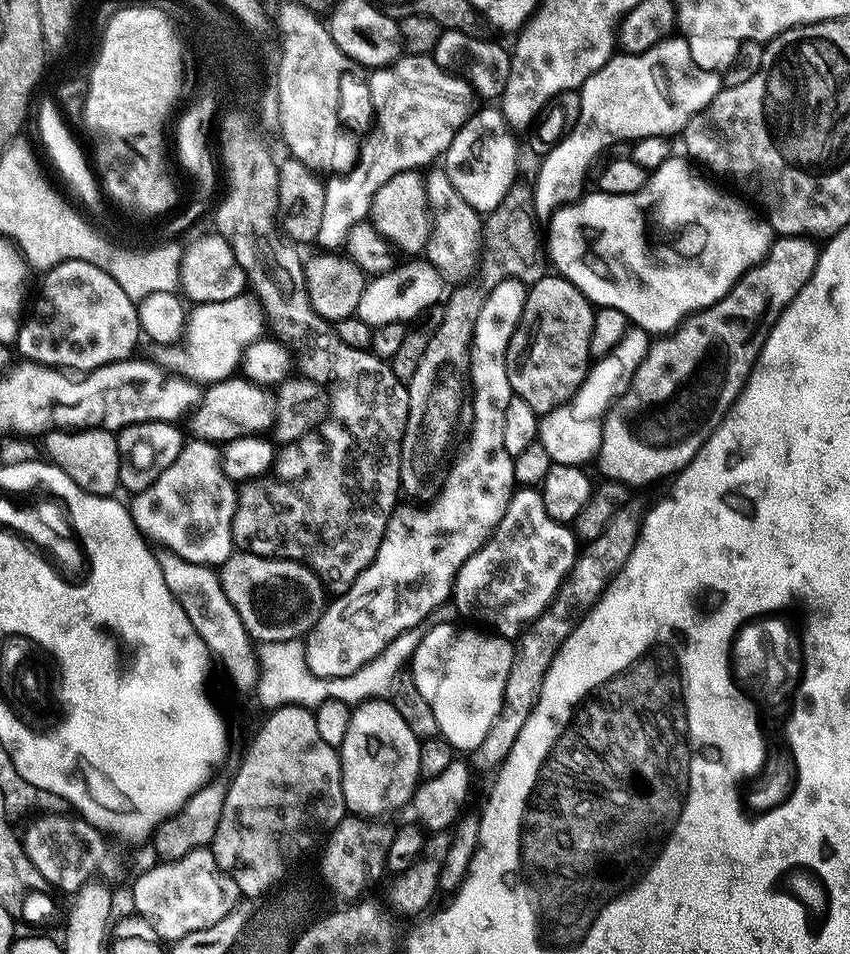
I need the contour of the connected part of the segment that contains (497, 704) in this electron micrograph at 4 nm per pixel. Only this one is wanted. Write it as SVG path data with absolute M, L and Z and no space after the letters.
M436 622L429 627L428 633L422 638L418 650L411 658L410 675L422 698L426 698L430 710L434 710L434 718L440 727L439 735L453 749L462 748L468 752L480 745L504 707L504 686L510 674L514 644L504 636L491 636L488 632L479 632L476 628L459 628L452 623Z

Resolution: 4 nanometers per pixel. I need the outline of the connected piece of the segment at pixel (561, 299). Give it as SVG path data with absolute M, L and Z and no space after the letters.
M547 274L528 288L528 297L522 310L522 318L508 339L506 350L506 374L515 395L521 396L537 414L567 403L584 381L590 367L588 342L594 318L594 305L587 300L570 281L559 274Z

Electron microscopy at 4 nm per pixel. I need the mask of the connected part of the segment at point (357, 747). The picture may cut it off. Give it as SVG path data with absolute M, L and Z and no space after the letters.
M364 698L355 705L350 718L350 727L346 729L346 738L342 738L338 749L341 764L342 794L344 807L352 814L372 814L383 808L384 803L396 804L399 800L407 801L420 780L418 754L420 740L412 733L410 726L402 719L402 714L388 698Z

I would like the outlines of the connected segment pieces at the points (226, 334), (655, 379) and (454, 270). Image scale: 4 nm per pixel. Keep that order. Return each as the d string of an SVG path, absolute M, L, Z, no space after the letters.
M227 299L222 303L204 303L205 308L212 308L212 312L200 312L196 320L185 317L182 335L179 343L173 343L169 351L173 355L173 365L177 370L186 370L192 382L202 381L202 384L216 383L231 377L234 345L240 340L240 303L241 299Z
M785 236L777 239L772 245L771 252L764 257L764 261L753 266L722 299L711 304L709 308L703 308L700 312L693 312L692 315L684 317L670 332L657 335L649 343L648 352L645 353L631 380L627 381L623 391L608 405L608 411L604 413L604 419L600 425L600 447L594 453L594 464L600 467L600 472L606 479L617 480L620 484L652 484L663 476L671 477L696 457L696 451L703 446L706 438L710 438L710 434L720 425L722 418L728 412L728 407L736 401L738 394L744 389L748 375L752 373L752 367L760 357L768 331L775 326L776 319L782 314L782 310L786 310L788 303L796 297L798 290L802 290L802 286L806 286L806 282L814 274L818 248L817 245L812 244L815 243L811 239L801 236Z
M431 167L423 177L426 208L429 217L429 234L426 245L427 259L431 260L445 278L456 276L463 264L471 263L477 253L481 235L481 215L462 199L449 181L443 167Z

